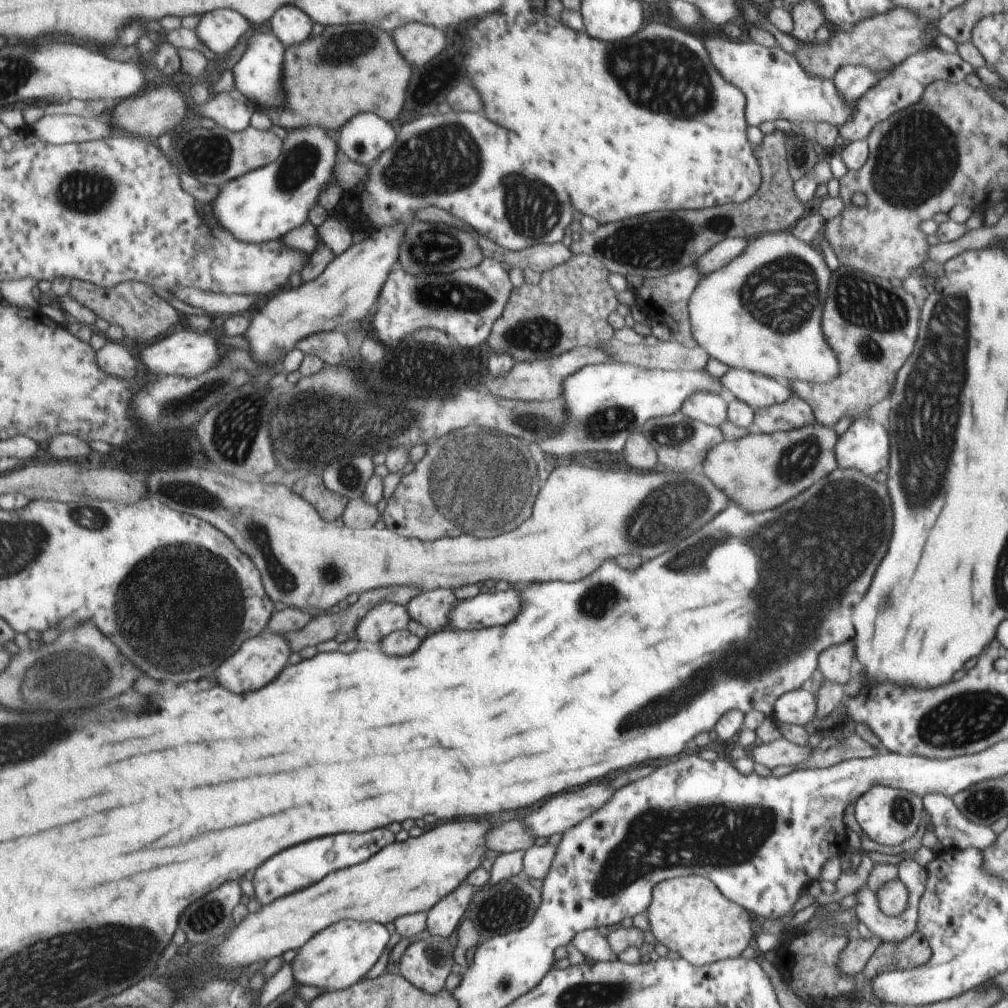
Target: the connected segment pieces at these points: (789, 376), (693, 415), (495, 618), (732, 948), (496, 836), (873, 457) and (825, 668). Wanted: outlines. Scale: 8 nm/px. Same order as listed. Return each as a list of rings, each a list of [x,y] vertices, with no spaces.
[[[790,232],[757,234],[754,239],[749,239],[745,250],[737,258],[701,279],[688,304],[692,337],[696,340],[697,347],[703,348],[710,358],[718,360],[728,368],[744,369],[782,382],[801,381],[809,382],[809,384],[827,384],[829,380],[835,380],[840,375],[840,361],[835,352],[829,348],[829,344],[825,342],[823,330],[819,326],[819,310],[823,308],[823,300],[827,294],[827,280],[829,280],[829,270],[823,264],[821,254],[817,250],[813,250],[811,246],[794,238]]]
[[[697,392],[680,408],[681,414],[693,421],[719,427],[725,422],[725,402],[711,392]]]
[[[517,587],[505,592],[478,593],[477,596],[458,601],[449,614],[448,628],[475,630],[499,624],[509,624],[519,614]]]
[[[698,875],[658,883],[645,913],[647,926],[656,942],[696,966],[717,963],[721,958],[739,957],[751,938],[749,914],[739,904],[729,901],[712,881]]]
[[[520,819],[507,820],[493,824],[493,828],[485,834],[485,850],[500,853],[511,853],[517,850],[527,851],[534,846],[535,839],[525,828]]]
[[[870,418],[851,421],[836,444],[837,464],[873,477],[889,464],[890,434],[882,424]]]
[[[849,642],[829,646],[823,650],[817,658],[817,668],[823,679],[829,680],[829,684],[844,685],[854,675],[855,658],[853,646]]]

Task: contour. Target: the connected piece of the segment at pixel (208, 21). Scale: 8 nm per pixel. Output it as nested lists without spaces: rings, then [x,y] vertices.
[[[217,10],[209,12],[209,16],[203,16],[203,20],[197,26],[197,34],[203,38],[205,46],[209,46],[215,54],[222,58],[238,46],[251,28],[249,20],[241,16],[235,10]]]

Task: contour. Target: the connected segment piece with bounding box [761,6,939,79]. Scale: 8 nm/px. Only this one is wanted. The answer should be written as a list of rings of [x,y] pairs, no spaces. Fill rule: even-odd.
[[[896,6],[884,15],[873,16],[857,23],[855,27],[850,28],[849,32],[842,29],[832,30],[830,38],[825,42],[815,40],[811,44],[801,43],[791,34],[778,32],[767,21],[761,27],[775,38],[778,48],[783,49],[789,56],[795,57],[809,73],[831,79],[846,65],[865,66],[871,72],[881,74],[889,70],[889,66],[898,66],[923,48],[934,46],[935,38],[939,35],[937,22],[921,20],[917,12]]]

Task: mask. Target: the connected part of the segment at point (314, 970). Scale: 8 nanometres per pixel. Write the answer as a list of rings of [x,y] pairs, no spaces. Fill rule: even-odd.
[[[343,920],[325,928],[302,948],[291,962],[294,984],[319,986],[325,993],[344,991],[365,979],[365,974],[381,960],[391,942],[389,930],[377,922]]]

